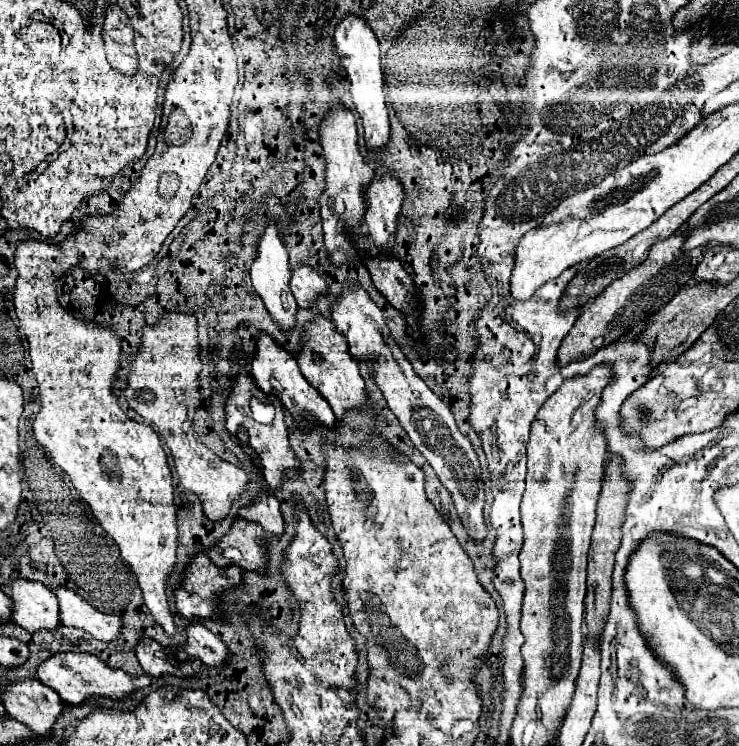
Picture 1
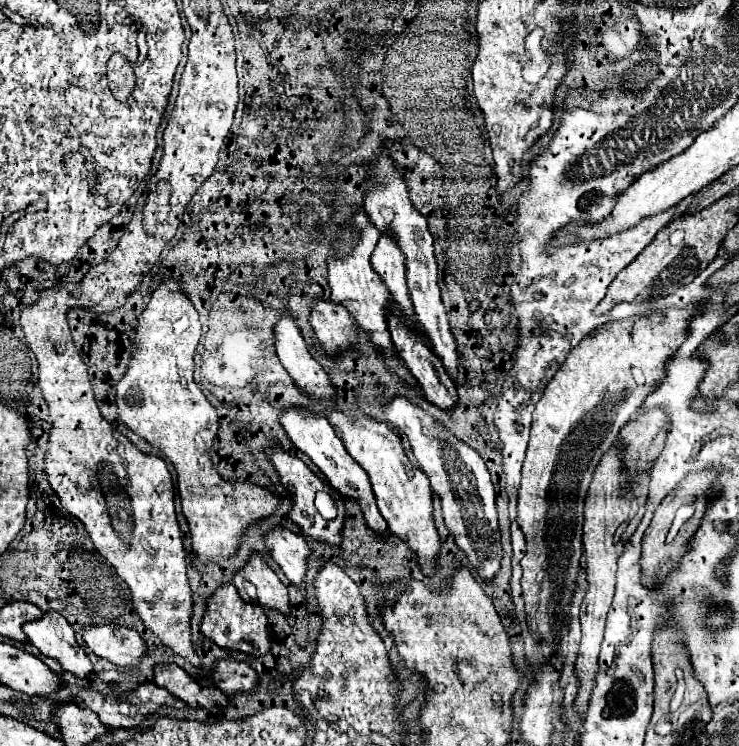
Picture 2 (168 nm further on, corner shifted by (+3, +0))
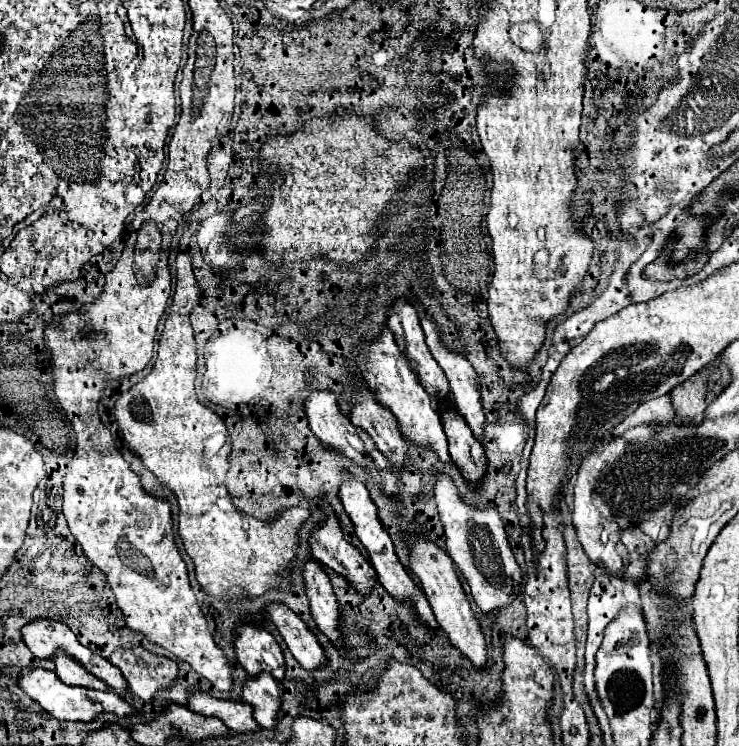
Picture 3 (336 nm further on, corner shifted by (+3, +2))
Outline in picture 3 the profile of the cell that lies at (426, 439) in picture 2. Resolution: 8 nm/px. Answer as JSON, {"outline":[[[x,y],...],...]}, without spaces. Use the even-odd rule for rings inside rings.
{"outline":[[[431,469],[429,473],[435,483],[435,503],[445,529],[447,553],[457,565],[457,569],[465,575],[477,607],[483,613],[491,613],[495,609],[509,605],[517,595],[515,589],[519,587],[523,573],[513,557],[513,551],[507,541],[507,533],[497,509],[489,505],[483,505],[483,507],[467,505],[461,499],[451,475],[435,469]]]}

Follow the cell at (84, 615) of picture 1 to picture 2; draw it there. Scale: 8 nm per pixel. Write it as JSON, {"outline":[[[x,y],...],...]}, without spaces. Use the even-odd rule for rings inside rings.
{"outline":[[[95,625],[95,627],[85,627],[83,629],[83,639],[87,647],[101,659],[107,659],[115,667],[139,667],[141,657],[147,655],[147,645],[139,637],[135,629],[127,627],[117,627],[117,625]]]}

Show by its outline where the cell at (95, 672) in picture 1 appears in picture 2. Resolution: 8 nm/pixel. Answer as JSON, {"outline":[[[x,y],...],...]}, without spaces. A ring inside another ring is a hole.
{"outline":[[[143,683],[143,685],[139,685],[139,689],[133,691],[133,693],[129,693],[123,701],[117,699],[117,697],[105,699],[99,691],[95,691],[95,689],[85,689],[85,691],[79,691],[79,695],[77,695],[77,705],[79,705],[79,707],[89,707],[91,711],[95,711],[95,713],[99,715],[99,719],[101,719],[107,727],[111,727],[111,729],[133,729],[133,727],[139,727],[145,717],[149,717],[149,715],[159,715],[161,707],[173,707],[173,709],[185,709],[185,707],[187,707],[183,701],[173,699],[165,689],[157,687],[155,683]]]}

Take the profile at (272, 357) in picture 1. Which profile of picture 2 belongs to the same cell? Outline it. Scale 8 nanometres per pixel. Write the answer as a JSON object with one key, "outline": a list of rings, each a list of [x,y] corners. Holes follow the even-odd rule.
{"outline":[[[289,409],[281,413],[281,423],[289,435],[289,439],[293,441],[293,445],[303,451],[307,457],[311,457],[311,461],[321,469],[321,473],[325,475],[327,483],[331,489],[335,489],[343,499],[351,499],[361,507],[361,513],[365,517],[365,523],[371,531],[379,533],[379,535],[387,535],[387,523],[381,517],[381,513],[377,511],[375,505],[375,497],[369,485],[369,479],[365,475],[365,471],[361,469],[361,465],[345,451],[343,441],[337,437],[335,429],[331,427],[331,423],[325,417],[315,417],[315,415],[307,415],[301,409]]]}

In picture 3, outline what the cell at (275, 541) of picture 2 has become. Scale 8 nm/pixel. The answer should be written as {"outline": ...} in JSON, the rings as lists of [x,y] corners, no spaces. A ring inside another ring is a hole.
{"outline":[[[307,559],[303,565],[303,575],[305,583],[305,593],[311,605],[311,615],[319,627],[321,633],[325,633],[335,645],[341,643],[341,635],[337,631],[339,625],[339,605],[333,595],[329,575],[321,567],[319,561]]]}

